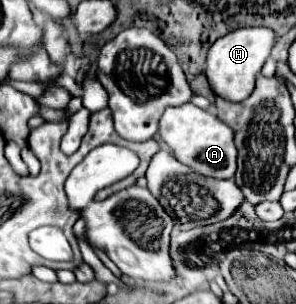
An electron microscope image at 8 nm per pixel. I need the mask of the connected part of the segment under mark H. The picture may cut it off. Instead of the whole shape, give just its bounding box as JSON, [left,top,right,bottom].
[205,27,275,103]

